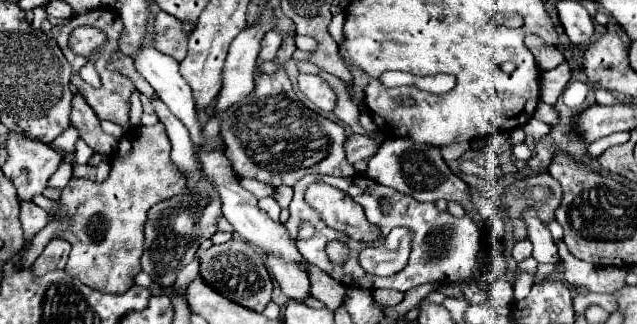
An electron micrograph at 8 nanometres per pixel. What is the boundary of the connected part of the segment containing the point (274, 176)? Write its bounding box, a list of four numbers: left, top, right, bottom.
[222,34,356,186]

